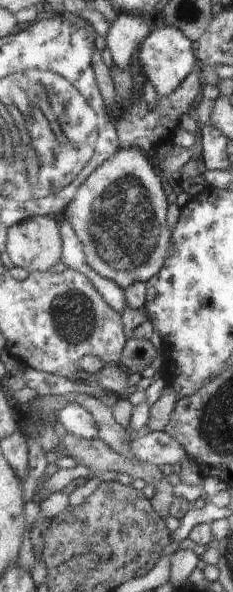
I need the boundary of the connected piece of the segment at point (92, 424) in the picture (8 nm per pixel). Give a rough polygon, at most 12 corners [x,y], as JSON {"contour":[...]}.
{"contour":[[79,401],[55,419],[84,439],[100,437],[96,416]]}

